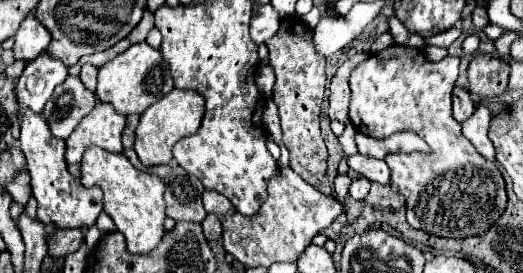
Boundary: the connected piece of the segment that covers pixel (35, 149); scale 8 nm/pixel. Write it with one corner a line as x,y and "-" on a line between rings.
25,112
21,118
19,148
25,154
27,170
31,174
33,198
37,200
37,220
41,224
53,224
55,228
89,228
97,222
103,210
103,192
95,188
83,188
79,178
67,172
65,164
65,140
53,138
49,126
41,114

